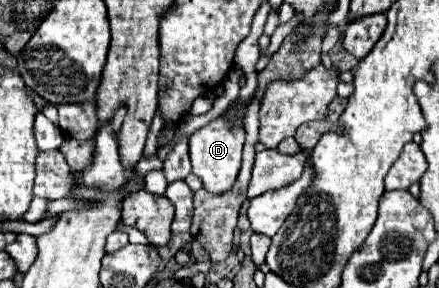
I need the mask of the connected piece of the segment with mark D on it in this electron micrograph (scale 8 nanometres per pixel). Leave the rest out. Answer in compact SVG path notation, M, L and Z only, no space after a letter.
M222 117L210 121L206 127L198 129L190 139L190 161L192 161L192 173L200 177L204 189L210 193L226 193L232 189L238 171L240 171L240 155L242 155L242 145L244 145L244 129L234 127L226 123Z

